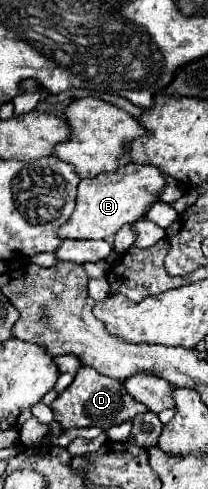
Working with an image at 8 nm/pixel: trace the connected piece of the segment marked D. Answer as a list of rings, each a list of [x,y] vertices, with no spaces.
[[[84,366],[74,382],[60,392],[60,396],[52,402],[52,412],[54,420],[64,428],[84,428],[84,426],[106,426],[106,422],[126,422],[138,414],[148,412],[144,404],[138,404],[126,390],[120,380],[108,378],[94,368]]]

